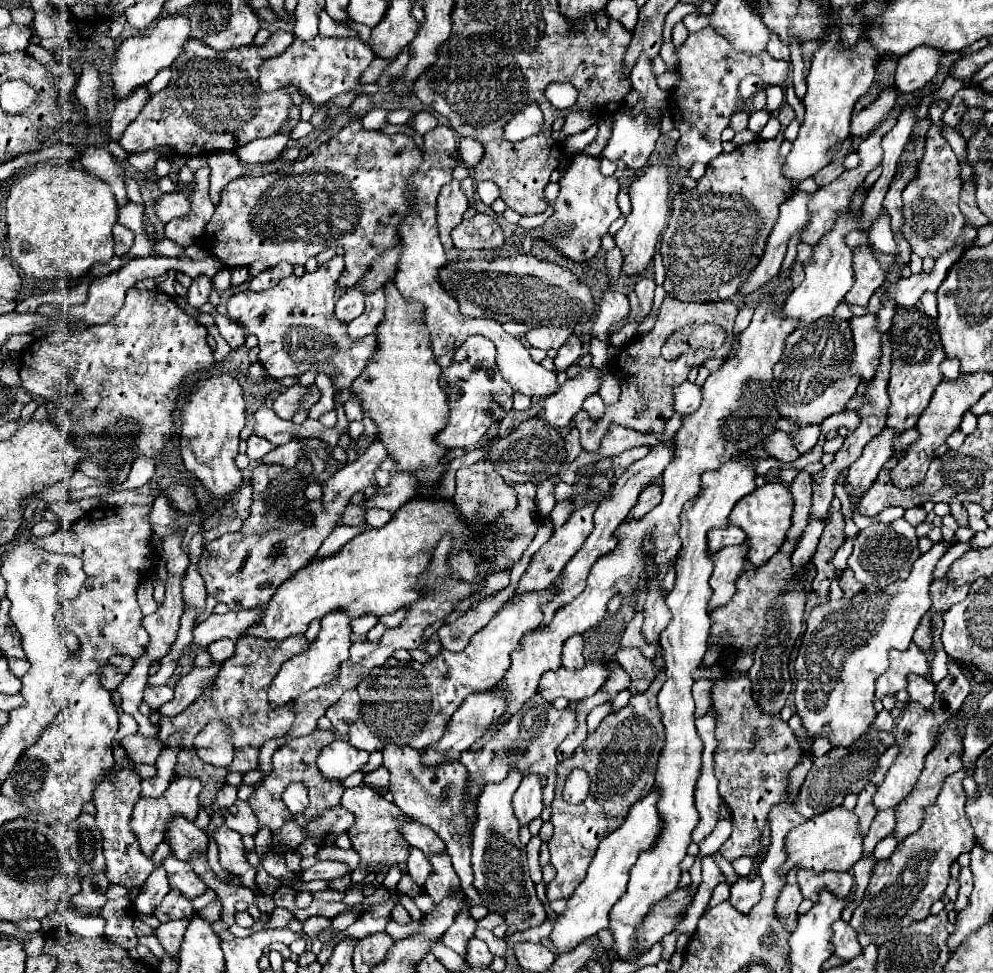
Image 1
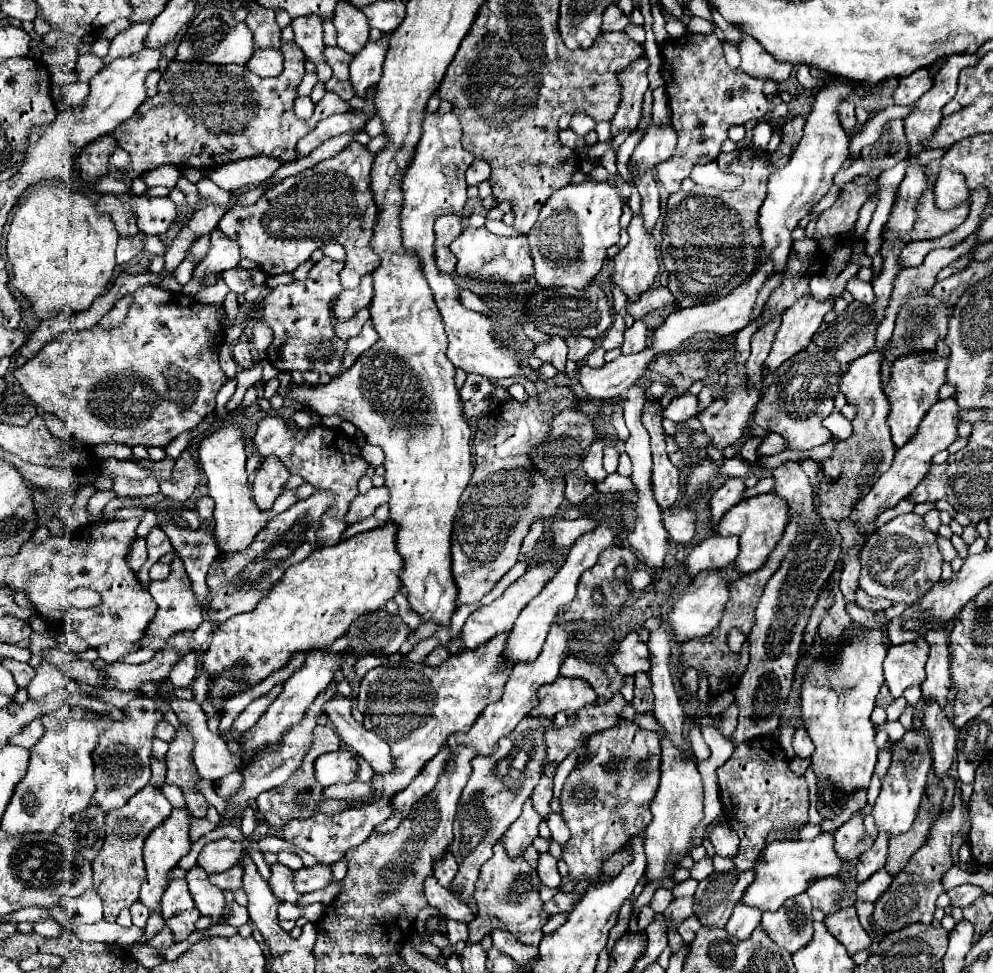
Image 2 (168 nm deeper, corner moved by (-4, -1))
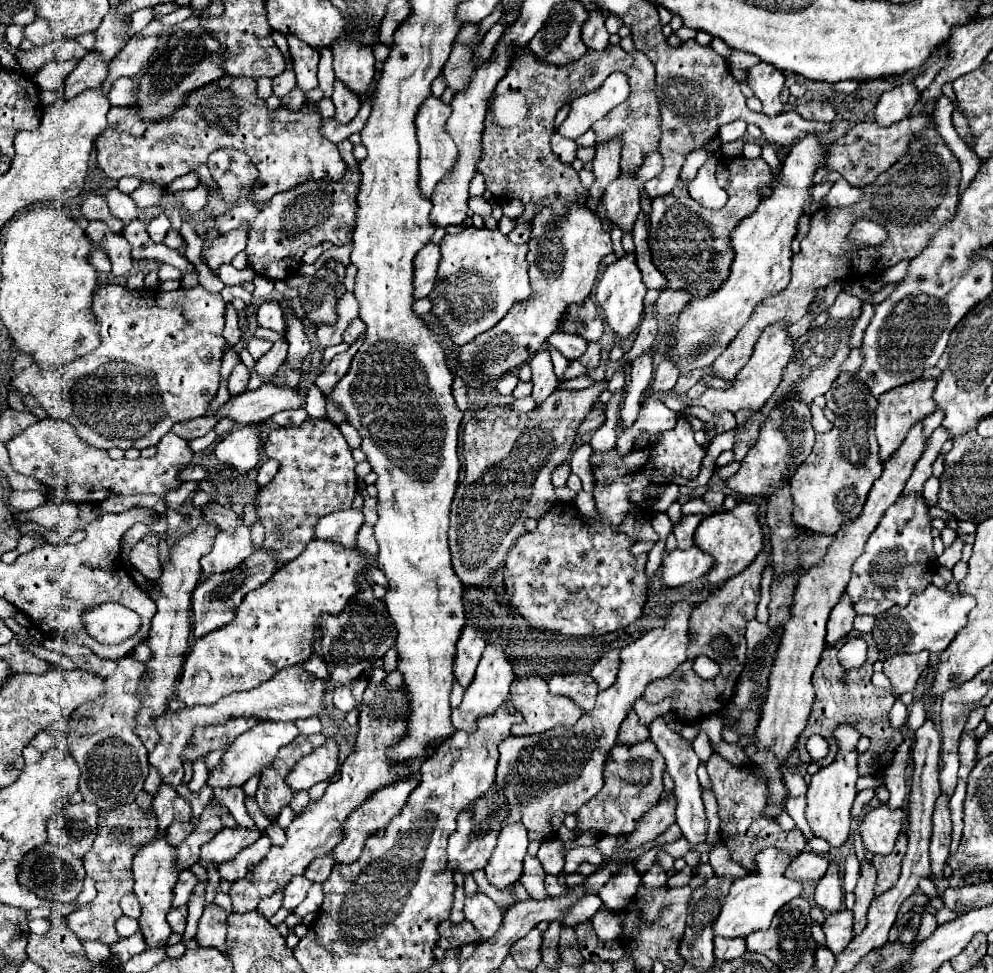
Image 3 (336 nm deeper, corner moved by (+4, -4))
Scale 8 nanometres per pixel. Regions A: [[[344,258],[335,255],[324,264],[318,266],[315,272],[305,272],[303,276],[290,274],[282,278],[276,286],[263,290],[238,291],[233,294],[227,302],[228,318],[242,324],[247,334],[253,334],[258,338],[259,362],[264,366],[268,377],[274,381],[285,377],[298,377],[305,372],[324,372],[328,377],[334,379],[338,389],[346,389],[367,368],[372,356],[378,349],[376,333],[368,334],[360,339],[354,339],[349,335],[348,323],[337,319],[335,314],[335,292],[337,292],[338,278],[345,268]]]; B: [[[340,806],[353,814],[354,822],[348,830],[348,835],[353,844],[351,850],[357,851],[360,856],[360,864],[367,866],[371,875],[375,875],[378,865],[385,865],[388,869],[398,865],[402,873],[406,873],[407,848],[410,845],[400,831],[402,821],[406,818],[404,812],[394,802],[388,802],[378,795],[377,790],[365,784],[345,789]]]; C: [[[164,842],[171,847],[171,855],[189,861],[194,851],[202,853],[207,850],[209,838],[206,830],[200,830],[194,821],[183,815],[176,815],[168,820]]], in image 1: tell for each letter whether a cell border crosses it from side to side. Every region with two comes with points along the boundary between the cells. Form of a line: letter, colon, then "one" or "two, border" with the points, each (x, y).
A: one
B: one
C: one

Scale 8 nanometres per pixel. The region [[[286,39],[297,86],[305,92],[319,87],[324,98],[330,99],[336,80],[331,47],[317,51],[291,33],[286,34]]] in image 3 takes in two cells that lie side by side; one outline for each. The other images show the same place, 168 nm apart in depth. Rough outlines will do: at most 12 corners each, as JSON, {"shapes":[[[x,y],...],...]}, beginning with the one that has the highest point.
{"shapes":[[[286,34],[297,86],[318,87],[320,51]],[[331,47],[320,49],[318,87],[330,99],[336,80]]]}

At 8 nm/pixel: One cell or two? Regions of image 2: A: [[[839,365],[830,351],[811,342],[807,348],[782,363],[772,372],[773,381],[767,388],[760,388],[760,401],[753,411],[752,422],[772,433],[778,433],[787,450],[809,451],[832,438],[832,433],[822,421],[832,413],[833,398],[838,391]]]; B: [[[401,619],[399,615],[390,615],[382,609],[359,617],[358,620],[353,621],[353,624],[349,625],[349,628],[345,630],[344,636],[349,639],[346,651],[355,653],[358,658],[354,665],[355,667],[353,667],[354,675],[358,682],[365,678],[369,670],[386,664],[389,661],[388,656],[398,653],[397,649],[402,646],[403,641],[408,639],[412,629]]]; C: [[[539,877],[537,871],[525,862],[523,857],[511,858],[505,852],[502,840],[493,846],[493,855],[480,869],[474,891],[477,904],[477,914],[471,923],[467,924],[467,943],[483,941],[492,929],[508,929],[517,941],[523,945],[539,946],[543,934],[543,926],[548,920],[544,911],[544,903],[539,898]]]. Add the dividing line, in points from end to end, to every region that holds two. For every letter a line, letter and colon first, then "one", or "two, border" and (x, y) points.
A: one
B: two, border (387, 656), (385, 654), (371, 654), (358, 658)
C: one

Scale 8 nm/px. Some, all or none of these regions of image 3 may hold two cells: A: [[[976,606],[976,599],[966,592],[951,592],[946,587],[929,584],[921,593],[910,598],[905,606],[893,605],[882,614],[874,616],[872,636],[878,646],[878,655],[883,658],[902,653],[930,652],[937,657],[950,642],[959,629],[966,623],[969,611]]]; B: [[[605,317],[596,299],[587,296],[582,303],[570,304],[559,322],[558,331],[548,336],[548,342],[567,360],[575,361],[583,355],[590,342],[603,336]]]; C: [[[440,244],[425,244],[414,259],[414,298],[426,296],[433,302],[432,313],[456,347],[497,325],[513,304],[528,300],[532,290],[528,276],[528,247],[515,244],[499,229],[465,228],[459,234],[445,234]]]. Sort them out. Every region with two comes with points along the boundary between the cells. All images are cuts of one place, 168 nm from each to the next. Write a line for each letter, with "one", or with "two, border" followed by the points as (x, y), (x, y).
A: one
B: two, border (558, 331), (561, 330), (580, 335), (587, 343)
C: two, border (440, 244), (440, 257), (436, 270), (437, 278), (428, 295)

